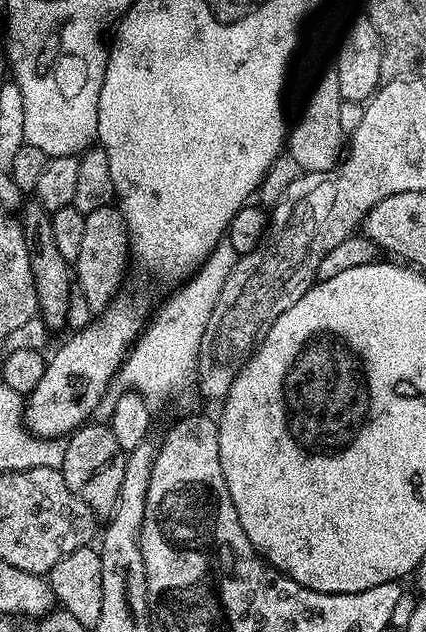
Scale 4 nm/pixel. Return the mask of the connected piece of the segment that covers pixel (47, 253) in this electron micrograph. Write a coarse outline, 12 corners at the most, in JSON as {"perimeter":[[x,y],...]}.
{"perimeter":[[24,202],[21,226],[38,318],[63,327],[73,265],[61,257],[51,212]]}

